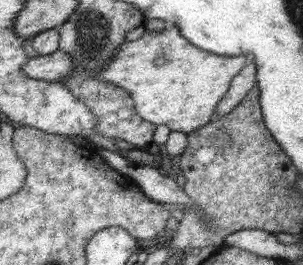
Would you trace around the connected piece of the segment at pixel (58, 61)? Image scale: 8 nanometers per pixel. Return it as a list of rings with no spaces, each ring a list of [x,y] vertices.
[[[57,49],[53,54],[30,58],[28,64],[24,66],[24,72],[29,78],[61,82],[63,77],[73,73],[75,64],[71,54],[67,54],[65,50]]]

